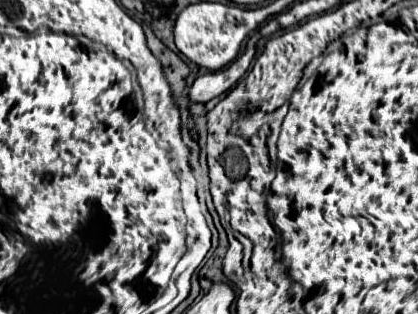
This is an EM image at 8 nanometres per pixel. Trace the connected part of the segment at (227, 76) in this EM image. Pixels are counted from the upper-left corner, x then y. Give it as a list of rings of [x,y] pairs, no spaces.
[[[257,34],[247,42],[247,50],[235,62],[231,62],[227,68],[199,76],[189,88],[189,94],[187,94],[189,100],[191,102],[209,102],[211,98],[233,88],[239,82],[239,78],[247,72],[251,60],[255,56],[255,46],[257,46]]]

